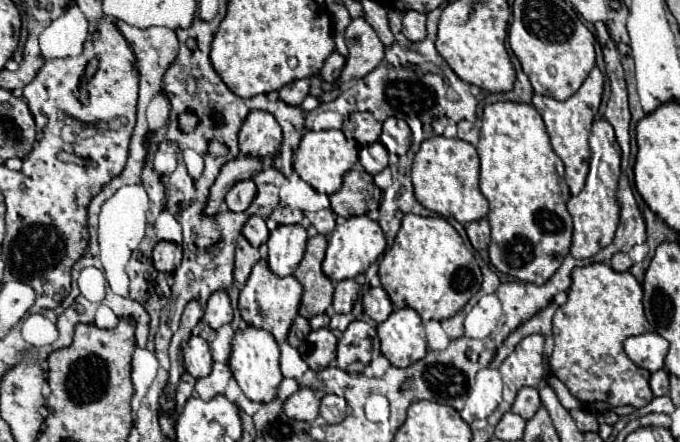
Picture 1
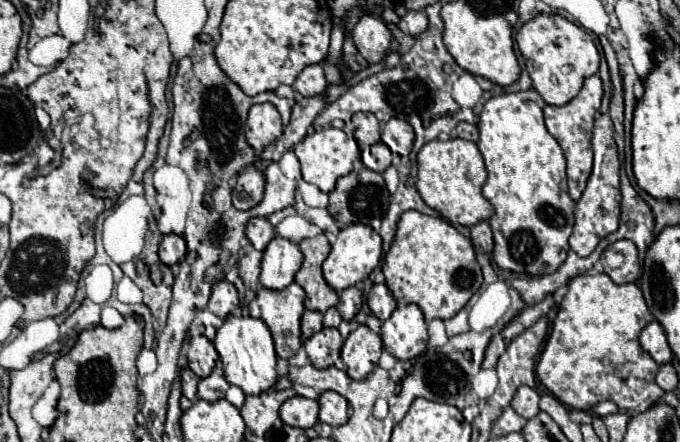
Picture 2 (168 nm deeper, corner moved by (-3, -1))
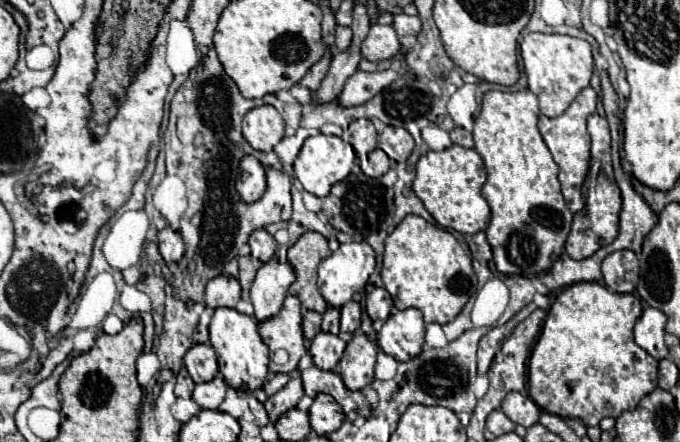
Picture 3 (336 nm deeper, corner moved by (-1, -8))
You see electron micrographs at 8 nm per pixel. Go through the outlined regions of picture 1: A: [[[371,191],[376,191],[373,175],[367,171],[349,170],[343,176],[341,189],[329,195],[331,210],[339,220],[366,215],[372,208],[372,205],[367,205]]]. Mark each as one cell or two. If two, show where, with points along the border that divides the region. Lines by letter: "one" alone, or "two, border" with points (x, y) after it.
A: one

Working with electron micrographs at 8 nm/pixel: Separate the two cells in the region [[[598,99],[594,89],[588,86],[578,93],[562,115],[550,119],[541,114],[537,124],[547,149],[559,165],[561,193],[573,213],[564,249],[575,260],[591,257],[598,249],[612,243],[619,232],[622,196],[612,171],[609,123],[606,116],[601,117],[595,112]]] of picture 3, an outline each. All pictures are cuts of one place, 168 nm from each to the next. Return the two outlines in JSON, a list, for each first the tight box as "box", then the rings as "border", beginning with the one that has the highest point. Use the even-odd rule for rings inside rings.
[{"box":[537,86,598,214],"border":[[[588,86],[578,93],[570,107],[562,115],[550,119],[541,114],[537,124],[547,149],[550,149],[554,161],[559,165],[561,193],[567,208],[573,214],[583,211],[585,208],[582,187],[589,171],[591,159],[591,137],[587,130],[587,119],[591,113],[596,111],[598,99],[594,89]]]},{"box":[564,112,622,260],"border":[[[597,112],[591,113],[587,119],[587,130],[591,137],[591,159],[582,187],[585,208],[573,214],[571,231],[564,245],[565,253],[575,260],[591,257],[598,249],[614,241],[619,232],[619,215],[622,210],[621,192],[618,184],[614,182],[612,171],[610,128],[606,116],[601,117]]]}]

